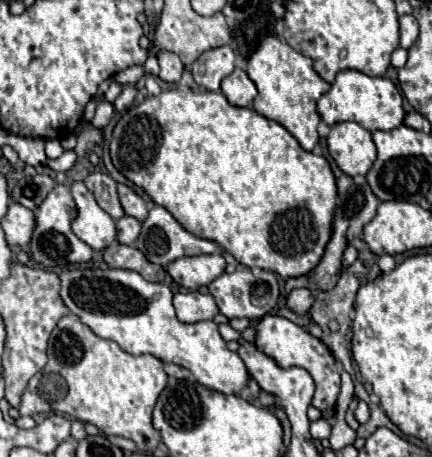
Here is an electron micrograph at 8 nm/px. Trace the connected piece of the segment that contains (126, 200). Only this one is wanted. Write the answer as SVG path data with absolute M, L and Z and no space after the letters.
M118 184L118 194L120 194L120 202L122 202L122 206L124 206L124 210L126 210L128 216L138 218L140 222L148 216L146 200L144 200L140 194L136 194L130 186Z

